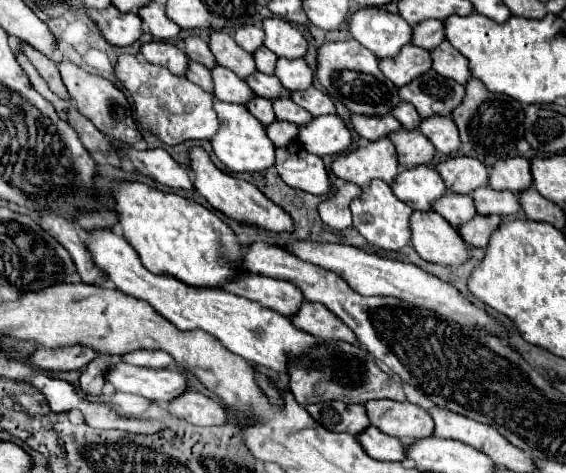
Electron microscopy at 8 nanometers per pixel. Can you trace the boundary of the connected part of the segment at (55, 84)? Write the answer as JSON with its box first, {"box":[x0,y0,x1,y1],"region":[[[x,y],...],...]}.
{"box":[22,45,70,101],"region":[[[24,45],[24,47],[22,47],[22,51],[24,51],[24,55],[32,61],[32,65],[36,67],[36,71],[44,77],[44,81],[48,83],[48,87],[50,87],[50,89],[52,89],[60,99],[68,99],[68,101],[70,101],[68,91],[64,89],[64,83],[60,81],[58,67],[56,67],[48,57],[44,57],[40,51],[32,49],[30,45]]]}

